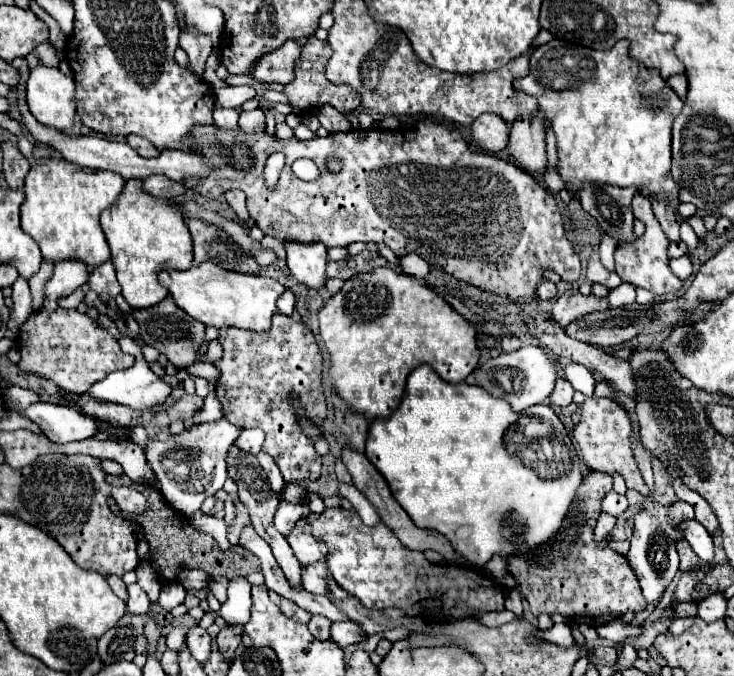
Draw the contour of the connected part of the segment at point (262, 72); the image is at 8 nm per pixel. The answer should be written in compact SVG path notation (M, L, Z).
M286 41L280 49L264 55L256 63L252 71L254 79L262 83L286 85L294 77L294 69L296 69L296 61L300 59L300 51L302 51L302 45L298 41Z

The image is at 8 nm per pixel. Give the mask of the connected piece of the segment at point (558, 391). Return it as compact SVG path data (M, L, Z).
M558 379L556 381L556 387L554 387L552 395L550 395L550 401L556 407L566 407L566 405L572 403L572 395L574 395L572 385L566 379Z

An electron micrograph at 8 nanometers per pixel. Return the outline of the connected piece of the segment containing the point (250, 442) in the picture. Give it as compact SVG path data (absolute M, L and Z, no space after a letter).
M242 429L240 431L240 437L236 439L236 447L242 449L244 453L252 453L252 455L258 455L260 449L262 449L262 443L264 443L264 433L262 429Z

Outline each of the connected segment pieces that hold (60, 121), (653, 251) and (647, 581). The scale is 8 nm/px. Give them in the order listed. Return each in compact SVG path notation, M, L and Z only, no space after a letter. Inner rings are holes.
M38 63L30 69L26 91L28 107L42 125L50 125L64 133L70 131L76 113L72 77L64 75L58 67Z
M640 193L634 195L632 199L632 211L634 211L634 217L640 219L644 225L646 225L646 233L642 237L638 237L636 241L628 243L628 245L620 245L616 247L616 253L614 253L614 259L616 259L616 273L620 275L622 281L628 281L636 287L642 287L642 289L648 289L652 291L654 295L662 295L662 293L672 293L672 291L678 291L682 289L684 281L678 279L672 269L670 269L670 255L668 255L668 237L664 235L664 231L660 229L660 223L656 221L654 213L652 213L652 207L650 207L650 201L646 197L642 197Z
M646 509L634 515L634 533L630 539L630 553L626 559L640 581L646 601L656 601L678 571L678 553L676 553L674 541L664 533L660 521Z

